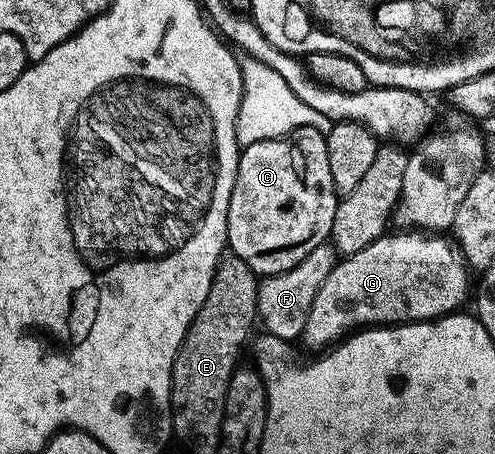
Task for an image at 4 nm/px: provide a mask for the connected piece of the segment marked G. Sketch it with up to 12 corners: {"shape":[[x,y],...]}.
{"shape":[[385,233],[337,259],[302,344],[469,303],[458,244]]}

